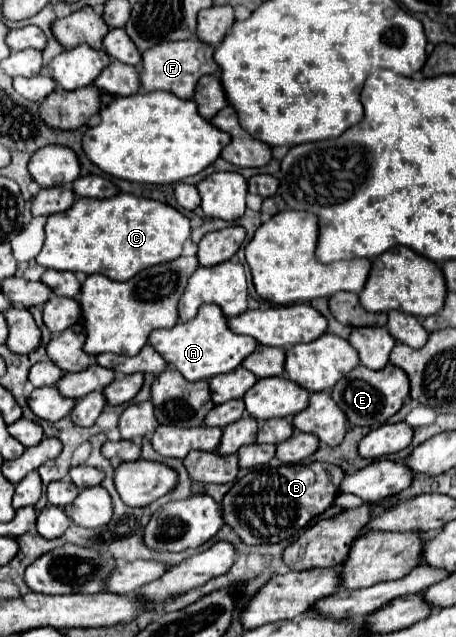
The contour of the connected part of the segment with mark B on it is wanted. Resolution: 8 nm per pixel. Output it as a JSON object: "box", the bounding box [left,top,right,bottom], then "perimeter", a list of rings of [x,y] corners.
{"box":[223,463,345,545],"perimeter":[[[331,463],[255,467],[223,497],[223,519],[245,545],[281,543],[297,537],[297,531],[333,505],[343,477],[345,473]]]}

